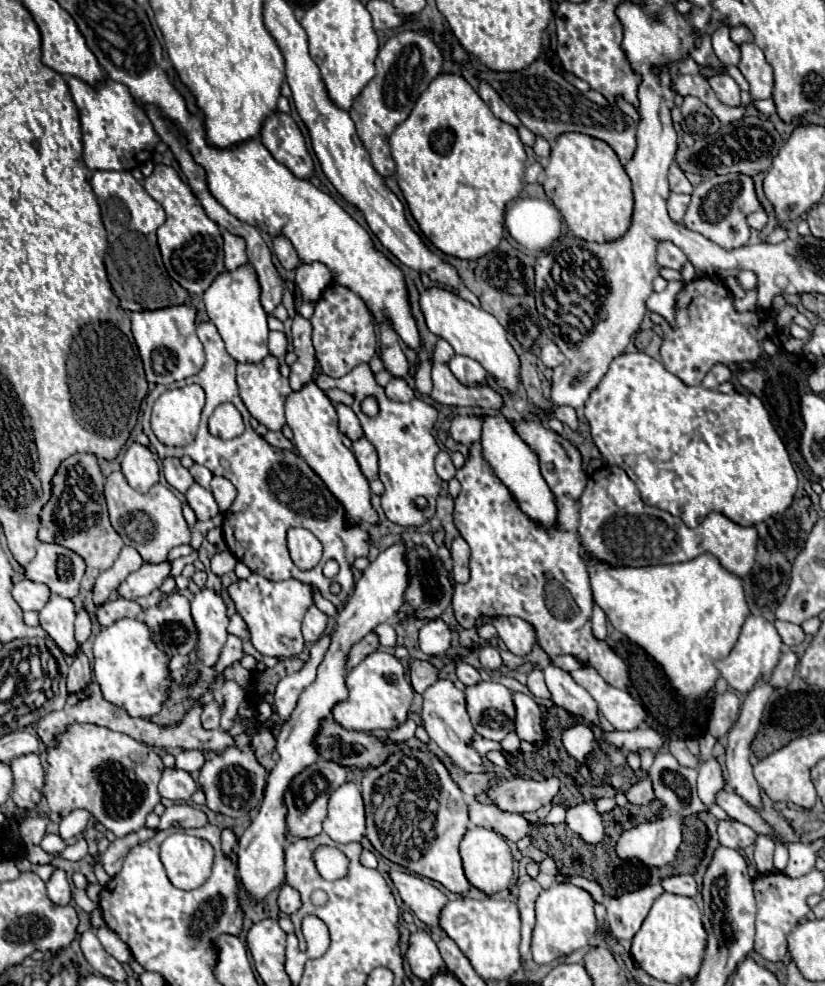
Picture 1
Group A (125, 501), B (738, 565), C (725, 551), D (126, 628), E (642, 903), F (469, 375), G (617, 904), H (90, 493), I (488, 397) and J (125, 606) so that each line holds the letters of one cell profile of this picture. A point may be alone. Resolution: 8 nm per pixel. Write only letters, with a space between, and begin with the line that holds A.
A
B C
D
E G
F
H
I
J

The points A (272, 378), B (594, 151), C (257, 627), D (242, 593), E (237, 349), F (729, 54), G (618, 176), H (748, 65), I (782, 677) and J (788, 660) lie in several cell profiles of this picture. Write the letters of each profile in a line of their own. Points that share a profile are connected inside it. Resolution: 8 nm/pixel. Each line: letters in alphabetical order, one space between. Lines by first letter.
A
B G
C D
E
F
H
I J

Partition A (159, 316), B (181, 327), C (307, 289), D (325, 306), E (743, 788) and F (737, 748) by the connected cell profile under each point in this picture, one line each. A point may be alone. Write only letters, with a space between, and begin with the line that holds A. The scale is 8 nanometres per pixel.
A B
C
D
E F

